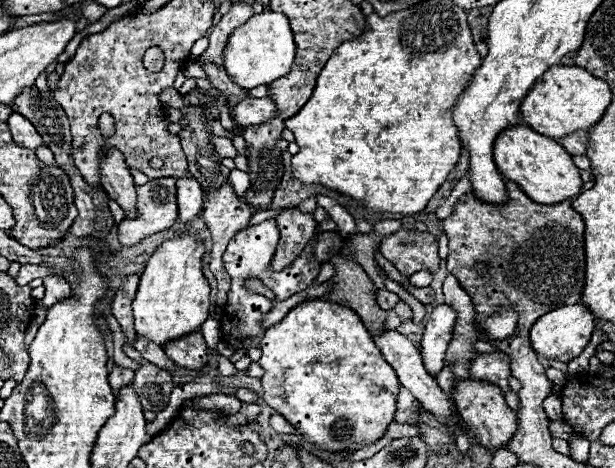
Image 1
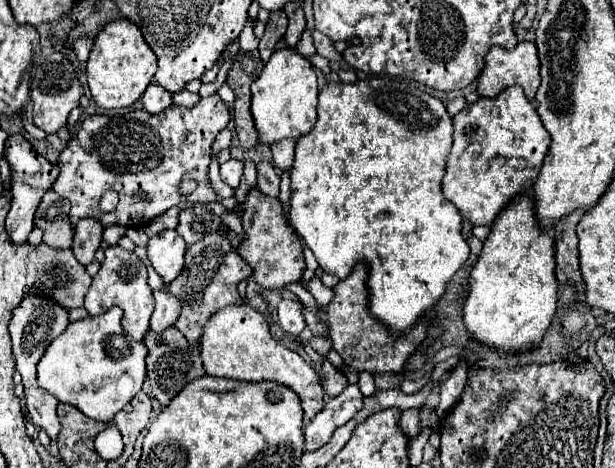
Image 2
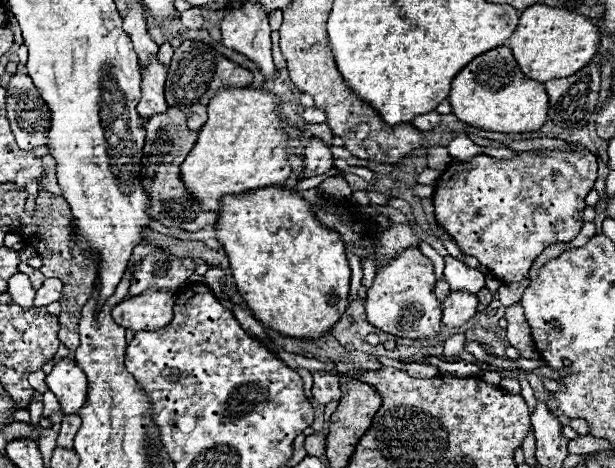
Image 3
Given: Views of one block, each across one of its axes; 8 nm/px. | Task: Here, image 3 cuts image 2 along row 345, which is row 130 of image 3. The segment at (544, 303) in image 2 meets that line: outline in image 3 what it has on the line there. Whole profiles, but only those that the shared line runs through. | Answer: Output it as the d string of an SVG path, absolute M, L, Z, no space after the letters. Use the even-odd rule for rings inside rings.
M498 46L490 52L476 56L466 64L452 80L452 90L448 96L452 112L468 126L502 132L502 134L522 134L538 132L546 122L548 94L544 84L528 78L516 64L510 48Z

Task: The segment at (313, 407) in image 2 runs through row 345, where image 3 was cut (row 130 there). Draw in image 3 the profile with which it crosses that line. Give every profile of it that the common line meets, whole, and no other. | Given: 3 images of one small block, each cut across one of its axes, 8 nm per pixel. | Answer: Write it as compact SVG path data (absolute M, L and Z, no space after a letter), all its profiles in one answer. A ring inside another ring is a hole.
M246 88L220 90L208 104L208 122L198 132L198 142L180 166L180 178L202 210L218 212L224 196L246 194L252 188L284 186L290 176L286 164L286 138L278 116L280 98Z

